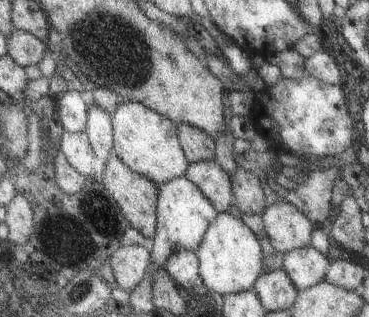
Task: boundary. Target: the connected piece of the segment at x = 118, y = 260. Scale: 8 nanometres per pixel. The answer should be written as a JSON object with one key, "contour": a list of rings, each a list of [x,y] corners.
{"contour":[[[152,237],[146,238],[141,245],[121,246],[111,254],[110,264],[118,287],[130,293],[141,283],[152,260],[153,241]]]}

